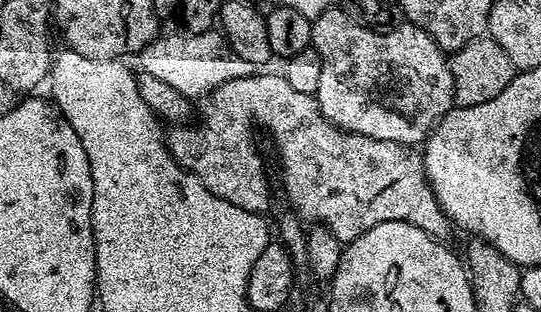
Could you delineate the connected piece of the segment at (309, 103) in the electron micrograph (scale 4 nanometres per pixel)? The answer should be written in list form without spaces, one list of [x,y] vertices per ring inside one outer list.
[[[253,73],[217,85],[199,100],[198,118],[195,122],[191,125],[173,126],[167,132],[166,146],[171,158],[192,176],[198,177],[201,187],[207,189],[209,195],[222,197],[222,201],[230,201],[230,205],[238,205],[238,209],[267,212],[272,199],[268,196],[268,175],[264,172],[264,159],[256,144],[257,123],[262,130],[269,131],[276,142],[276,151],[280,154],[280,175],[284,178],[284,195],[293,207],[289,208],[305,224],[330,229],[330,233],[334,233],[334,237],[338,237],[342,245],[362,237],[366,229],[374,229],[374,225],[382,225],[382,221],[406,221],[410,225],[418,225],[418,229],[430,233],[435,239],[444,241],[449,238],[450,220],[444,214],[438,197],[432,192],[432,186],[426,177],[423,154],[415,146],[344,131],[320,112],[315,95],[297,93],[283,74],[260,74],[264,73]]]

